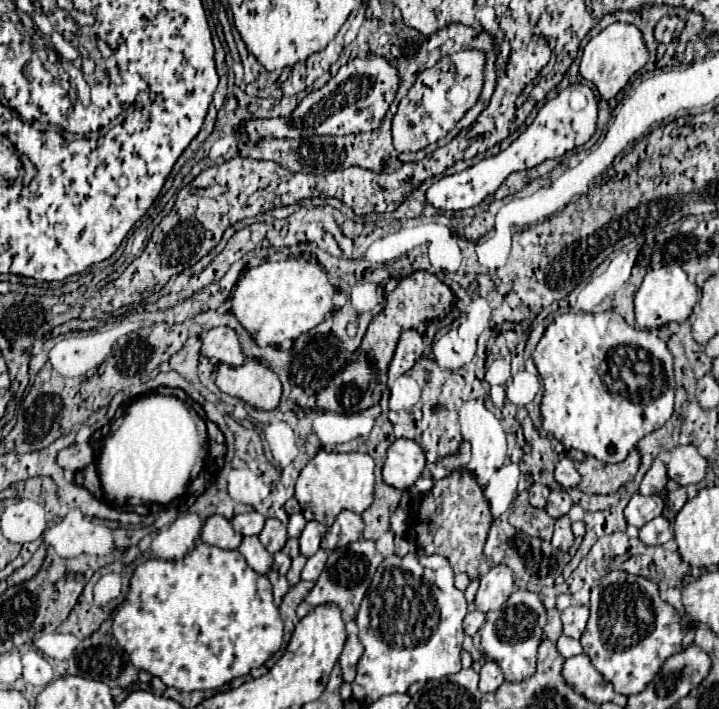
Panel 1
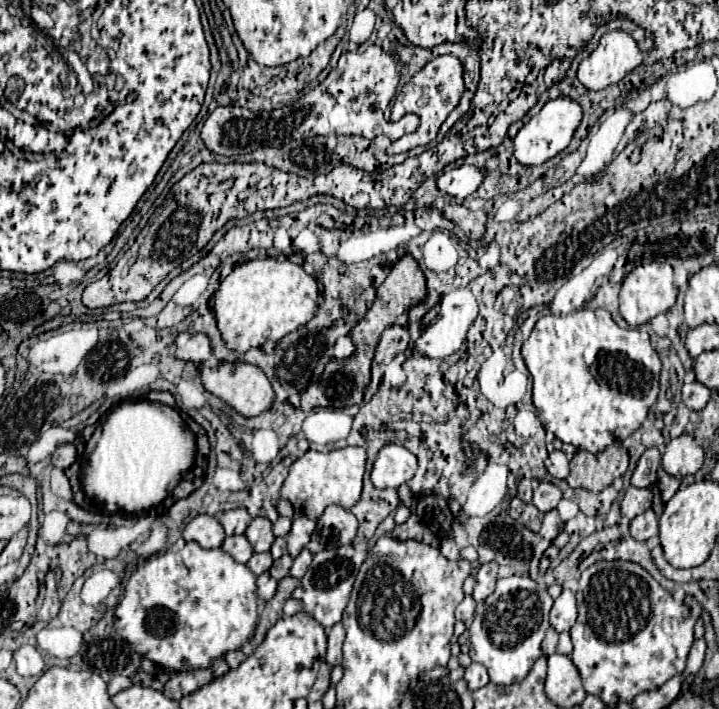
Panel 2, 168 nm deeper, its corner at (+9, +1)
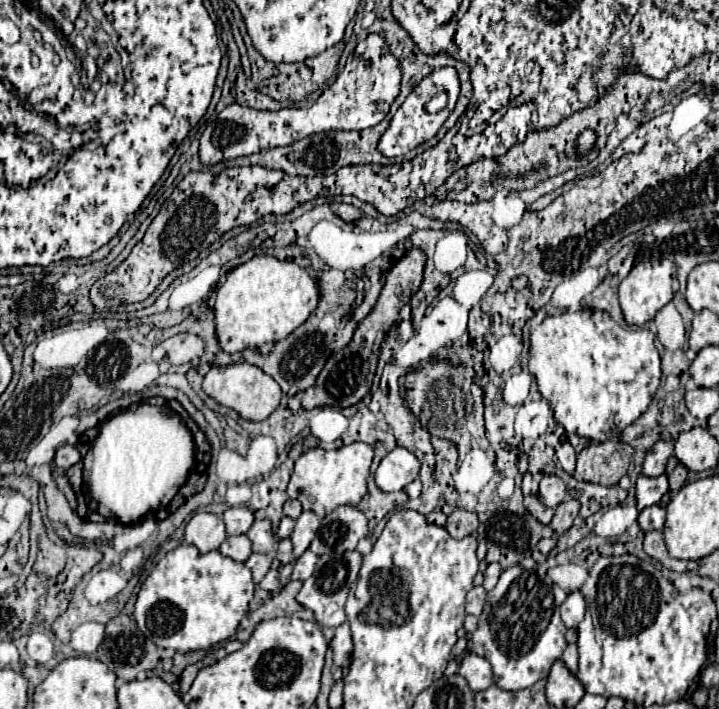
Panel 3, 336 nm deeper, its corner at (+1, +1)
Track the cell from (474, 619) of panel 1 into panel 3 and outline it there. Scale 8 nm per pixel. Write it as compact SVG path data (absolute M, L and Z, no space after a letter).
M474 586L466 596L466 612L480 616L484 602L486 602L486 590L482 586Z

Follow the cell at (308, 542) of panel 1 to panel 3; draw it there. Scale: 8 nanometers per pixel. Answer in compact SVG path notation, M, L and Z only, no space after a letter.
M302 512L300 514L300 518L296 520L296 526L294 526L294 532L290 536L290 540L294 544L294 556L296 558L300 558L304 554L304 550L308 550L318 528L320 528L320 520L316 518L314 512Z

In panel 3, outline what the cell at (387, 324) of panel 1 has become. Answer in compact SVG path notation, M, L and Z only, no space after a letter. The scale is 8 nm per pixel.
M410 248L404 258L386 274L386 284L382 288L382 294L374 306L374 310L364 318L364 322L356 328L352 342L342 348L340 352L332 354L322 368L316 384L304 392L302 406L306 410L318 408L318 406L336 406L336 408L348 408L360 402L372 388L376 364L378 364L378 354L380 354L380 344L386 336L386 332L396 324L400 308L410 302L412 294L418 292L418 286L422 286L424 278L424 264L426 264L426 254L418 248Z

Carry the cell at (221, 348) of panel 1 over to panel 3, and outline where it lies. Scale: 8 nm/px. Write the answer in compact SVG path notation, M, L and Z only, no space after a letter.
M176 334L162 342L170 364L190 364L204 354L204 342L196 334Z

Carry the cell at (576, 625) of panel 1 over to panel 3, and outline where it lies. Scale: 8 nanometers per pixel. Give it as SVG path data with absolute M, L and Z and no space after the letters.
M580 590L570 592L560 612L562 612L562 622L566 624L566 628L576 628L582 622L584 612L586 612L586 602L584 602L582 592Z

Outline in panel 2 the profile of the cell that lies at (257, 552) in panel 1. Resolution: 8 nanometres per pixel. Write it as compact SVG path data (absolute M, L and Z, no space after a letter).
M228 536L224 542L222 542L222 550L228 552L236 562L248 562L250 556L254 554L250 542L246 540L246 536Z

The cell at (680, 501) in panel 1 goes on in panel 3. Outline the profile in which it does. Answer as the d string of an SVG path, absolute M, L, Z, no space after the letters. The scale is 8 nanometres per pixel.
M672 456L668 460L668 466L666 466L666 476L668 476L668 482L670 482L670 492L678 492L688 480L688 470Z

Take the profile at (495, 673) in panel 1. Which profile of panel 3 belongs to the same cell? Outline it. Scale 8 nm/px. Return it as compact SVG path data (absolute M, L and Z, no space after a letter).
M470 654L470 656L464 658L464 662L462 662L458 674L460 674L462 678L466 678L466 682L470 684L470 688L472 688L474 692L486 690L488 686L494 684L490 664L488 664L484 658L476 656L476 654Z

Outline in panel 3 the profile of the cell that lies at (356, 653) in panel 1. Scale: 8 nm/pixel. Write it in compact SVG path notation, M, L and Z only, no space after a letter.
M344 622L342 626L336 628L334 638L332 638L332 650L334 650L334 664L344 668L350 664L352 656L352 636L350 636L350 626Z

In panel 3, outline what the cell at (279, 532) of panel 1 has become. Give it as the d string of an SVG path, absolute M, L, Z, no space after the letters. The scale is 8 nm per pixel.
M266 518L256 520L246 536L252 540L252 550L254 552L272 554L276 550L276 538L274 538L274 532L272 532L272 522L266 520Z

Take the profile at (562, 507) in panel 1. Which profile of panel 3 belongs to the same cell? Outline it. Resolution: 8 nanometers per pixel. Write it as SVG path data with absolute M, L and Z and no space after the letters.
M544 476L540 480L540 500L550 506L550 508L556 508L560 502L564 502L568 490L566 490L566 484L558 478L558 476Z

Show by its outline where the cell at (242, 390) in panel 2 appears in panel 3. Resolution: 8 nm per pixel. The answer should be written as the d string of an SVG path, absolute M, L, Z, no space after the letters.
M238 362L230 366L214 366L204 376L204 392L214 398L218 404L234 408L244 420L266 420L280 404L280 386L258 366Z

